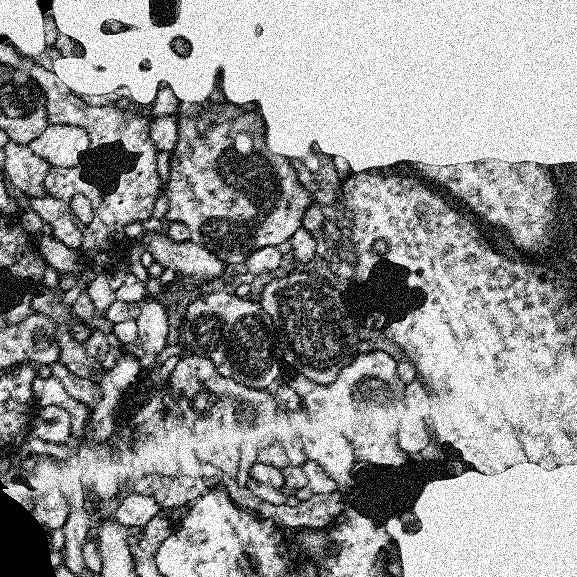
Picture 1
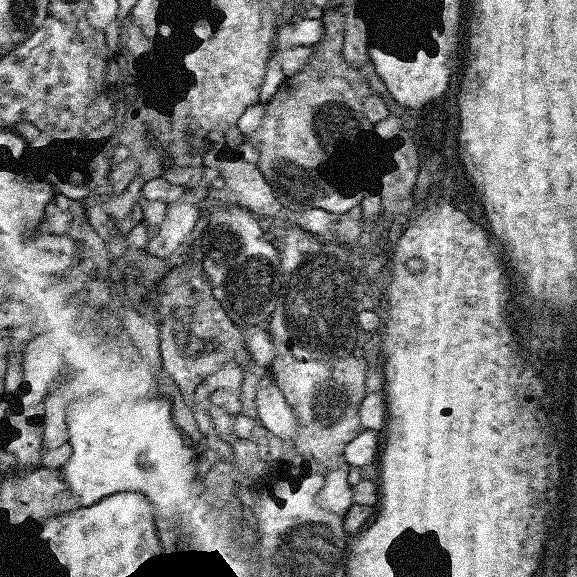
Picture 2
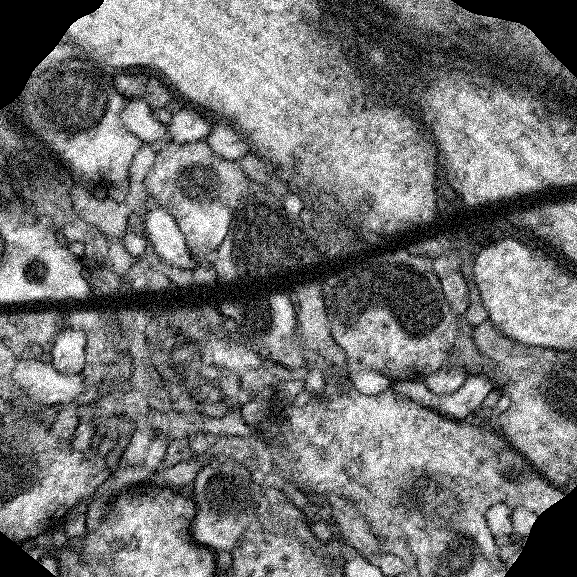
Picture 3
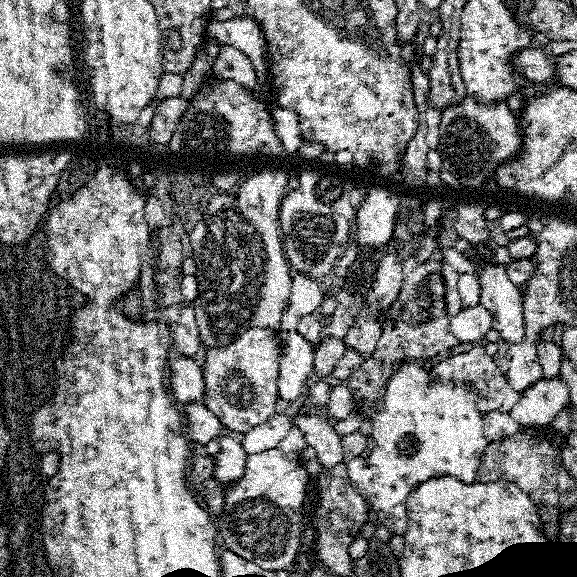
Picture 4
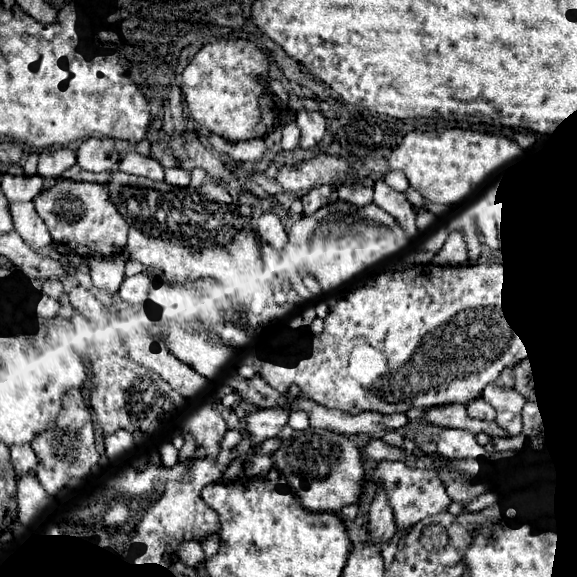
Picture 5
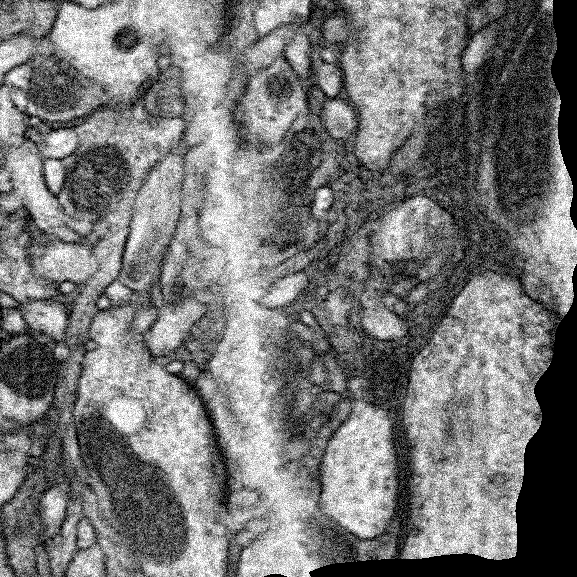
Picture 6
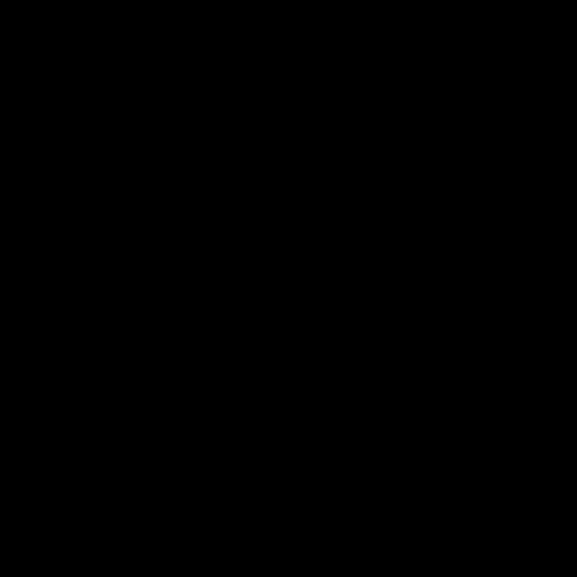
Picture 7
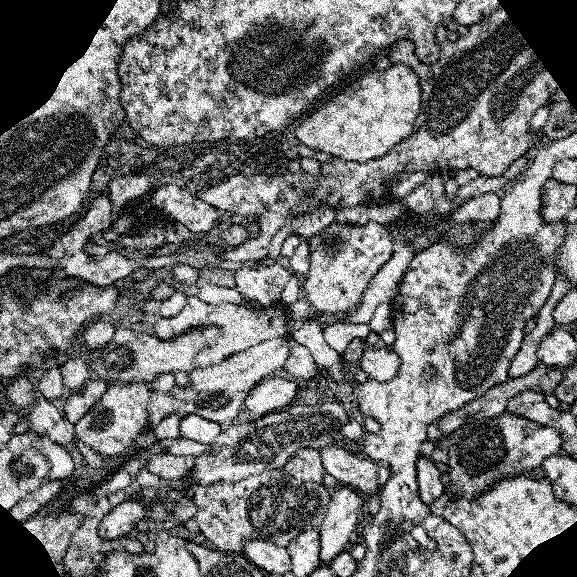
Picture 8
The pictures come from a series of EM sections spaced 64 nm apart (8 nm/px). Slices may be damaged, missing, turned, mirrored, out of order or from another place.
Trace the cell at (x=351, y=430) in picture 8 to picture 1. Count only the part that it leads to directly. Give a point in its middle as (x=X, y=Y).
(x=125, y=332)

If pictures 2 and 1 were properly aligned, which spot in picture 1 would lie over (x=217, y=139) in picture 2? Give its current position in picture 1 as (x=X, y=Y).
(x=145, y=239)

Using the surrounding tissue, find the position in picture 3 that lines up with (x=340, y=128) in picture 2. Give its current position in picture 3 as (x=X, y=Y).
(x=417, y=304)

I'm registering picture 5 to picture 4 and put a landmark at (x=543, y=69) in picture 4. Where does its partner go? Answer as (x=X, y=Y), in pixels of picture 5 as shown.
(x=368, y=546)

